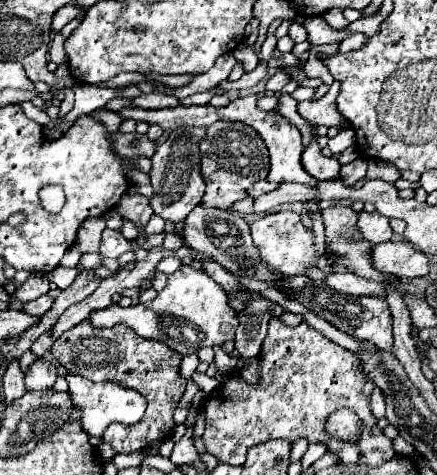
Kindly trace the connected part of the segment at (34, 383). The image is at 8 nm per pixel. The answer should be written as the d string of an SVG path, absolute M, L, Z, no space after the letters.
M35 360L29 370L25 372L25 390L49 390L53 388L55 380L57 380L57 368L43 362L43 360Z

